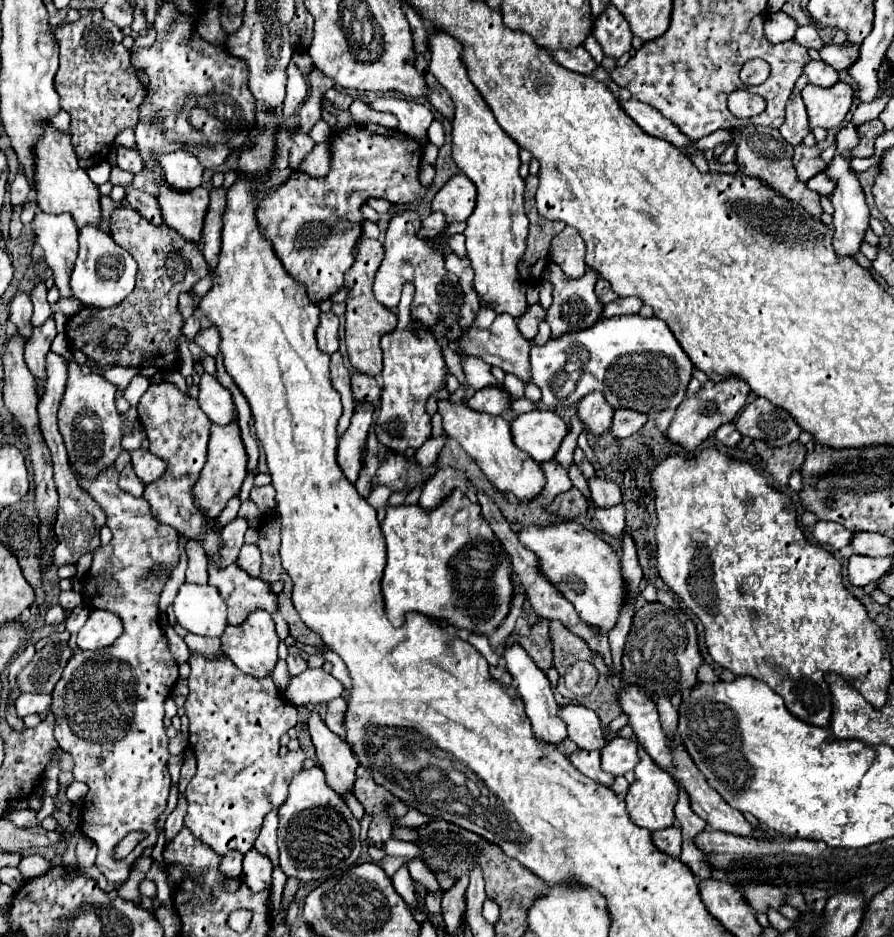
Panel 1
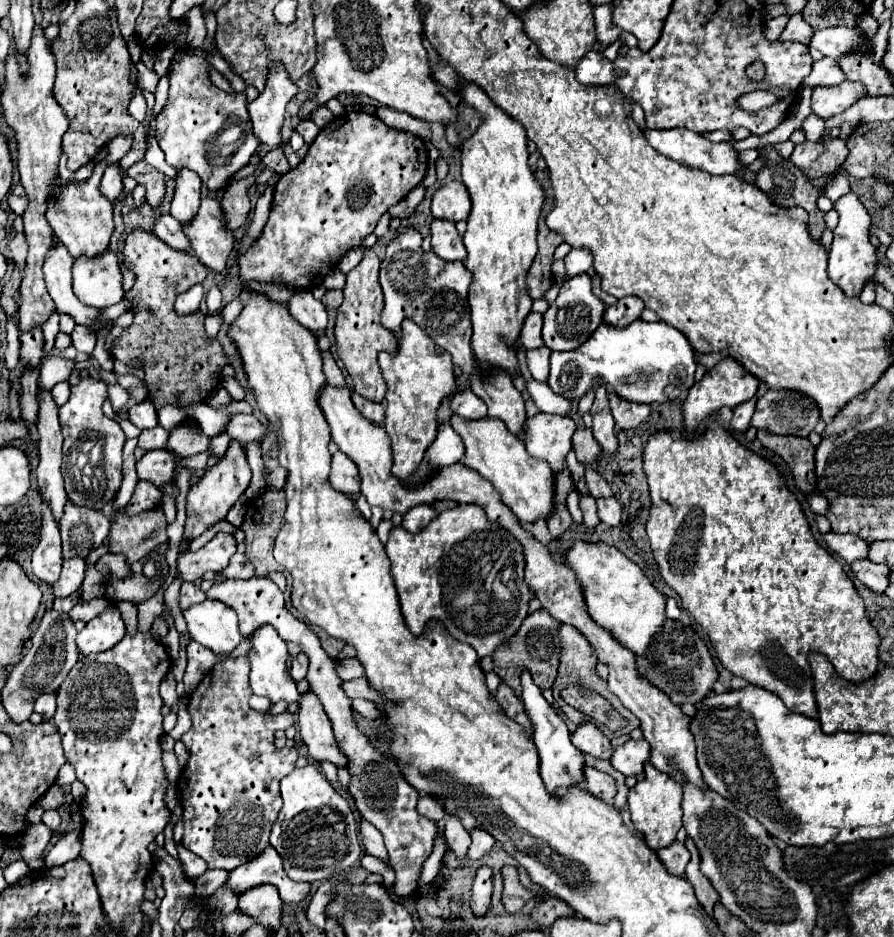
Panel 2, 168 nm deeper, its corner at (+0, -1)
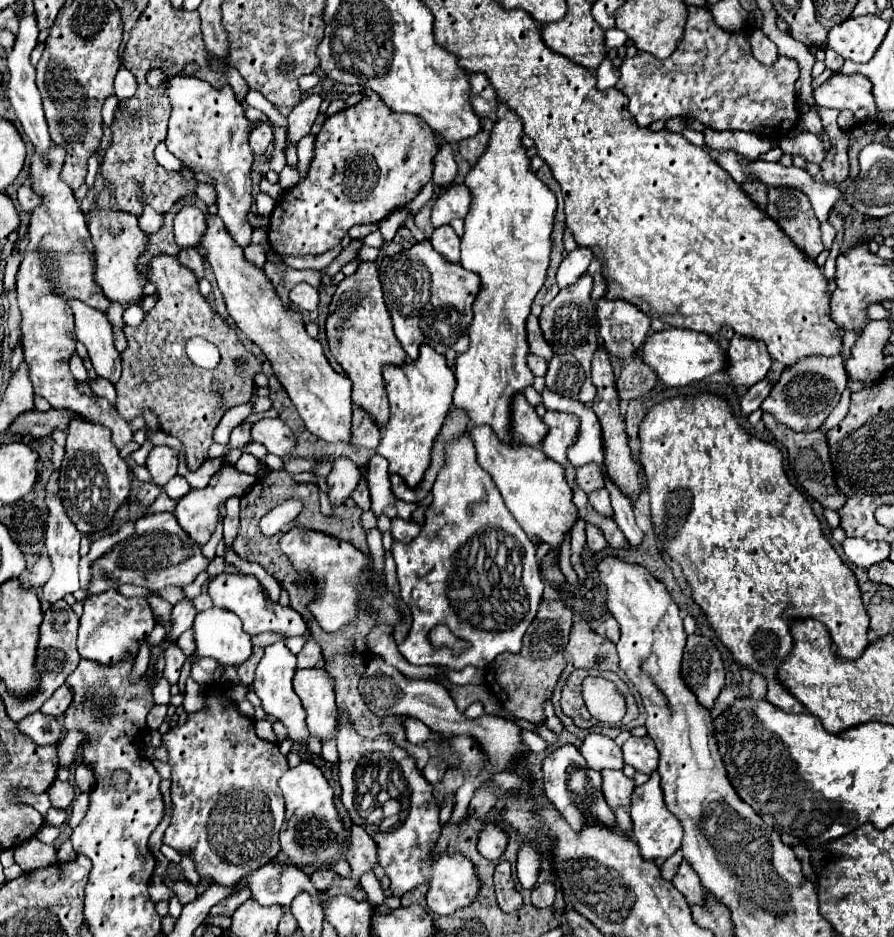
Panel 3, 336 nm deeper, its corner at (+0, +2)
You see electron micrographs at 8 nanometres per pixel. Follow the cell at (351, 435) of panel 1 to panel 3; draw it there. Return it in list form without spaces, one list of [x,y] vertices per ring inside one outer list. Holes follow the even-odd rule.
[[[338,458],[334,462],[332,472],[326,478],[330,504],[334,508],[344,504],[344,500],[350,498],[350,494],[356,488],[358,482],[360,482],[360,470],[358,470],[358,466],[352,460],[348,460],[348,458]]]

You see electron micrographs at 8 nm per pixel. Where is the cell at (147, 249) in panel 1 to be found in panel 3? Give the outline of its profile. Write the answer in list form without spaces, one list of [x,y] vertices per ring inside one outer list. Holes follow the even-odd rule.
[[[156,256],[144,274],[156,284],[160,300],[144,316],[142,324],[134,328],[126,326],[128,348],[124,350],[122,378],[116,384],[116,408],[128,422],[144,412],[156,414],[160,430],[182,442],[188,470],[198,470],[208,458],[218,420],[228,408],[250,400],[252,378],[260,372],[260,362],[244,348],[236,332],[214,314],[206,298],[198,292],[198,280],[192,270],[184,268],[172,256]],[[194,336],[202,336],[218,346],[222,362],[214,370],[202,370],[186,356],[184,346]]]

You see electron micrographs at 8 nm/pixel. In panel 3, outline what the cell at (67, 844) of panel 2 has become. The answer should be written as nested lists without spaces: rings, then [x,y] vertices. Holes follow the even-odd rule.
[[[64,842],[60,848],[58,848],[58,862],[72,862],[76,860],[76,852],[72,848],[72,842]]]

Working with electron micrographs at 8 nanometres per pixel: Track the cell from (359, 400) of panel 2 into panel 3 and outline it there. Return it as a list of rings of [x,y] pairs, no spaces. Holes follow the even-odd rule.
[[[354,406],[354,416],[352,416],[352,428],[350,428],[350,444],[356,450],[366,450],[366,448],[378,448],[380,442],[380,428],[374,424],[374,420],[358,406]]]

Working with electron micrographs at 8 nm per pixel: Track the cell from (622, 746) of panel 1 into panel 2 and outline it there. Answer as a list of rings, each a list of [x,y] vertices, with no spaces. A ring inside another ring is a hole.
[[[630,739],[624,745],[614,747],[612,757],[610,757],[610,763],[624,777],[630,777],[630,775],[642,773],[642,767],[648,761],[648,757],[650,757],[648,741],[646,739],[640,739],[640,741]]]

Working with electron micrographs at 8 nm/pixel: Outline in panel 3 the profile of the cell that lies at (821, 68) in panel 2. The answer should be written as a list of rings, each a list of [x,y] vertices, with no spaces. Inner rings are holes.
[[[826,48],[826,68],[830,68],[832,72],[838,72],[838,68],[844,64],[844,58],[838,56],[832,48]]]

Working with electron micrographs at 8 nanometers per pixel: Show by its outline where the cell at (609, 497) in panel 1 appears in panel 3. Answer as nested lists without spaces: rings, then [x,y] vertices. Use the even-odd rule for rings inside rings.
[[[586,464],[576,468],[576,484],[586,492],[594,492],[604,488],[604,472],[600,470],[598,464]]]

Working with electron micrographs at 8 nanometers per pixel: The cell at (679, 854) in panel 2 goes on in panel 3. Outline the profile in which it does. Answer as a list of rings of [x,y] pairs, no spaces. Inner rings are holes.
[[[682,862],[678,868],[678,874],[674,876],[672,884],[686,896],[688,904],[698,904],[704,906],[706,904],[706,894],[704,888],[700,888],[700,880],[696,876],[696,872],[692,872],[688,862]]]

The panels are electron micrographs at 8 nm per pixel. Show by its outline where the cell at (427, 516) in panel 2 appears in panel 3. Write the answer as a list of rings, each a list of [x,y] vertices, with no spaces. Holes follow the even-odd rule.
[[[392,520],[392,528],[390,528],[390,534],[392,534],[392,540],[396,542],[412,542],[420,532],[420,524],[416,524],[414,520]]]

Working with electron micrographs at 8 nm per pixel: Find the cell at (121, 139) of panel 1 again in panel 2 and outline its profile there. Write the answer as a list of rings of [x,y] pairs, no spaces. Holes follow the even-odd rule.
[[[132,135],[116,136],[108,144],[108,155],[101,162],[96,163],[94,173],[90,179],[82,183],[60,183],[56,179],[56,185],[52,187],[52,195],[48,199],[46,219],[50,227],[54,229],[54,235],[68,247],[72,257],[84,255],[100,255],[100,251],[108,249],[114,221],[112,221],[112,203],[100,193],[100,179],[102,179],[104,168],[108,165],[119,162],[131,149],[133,143]]]

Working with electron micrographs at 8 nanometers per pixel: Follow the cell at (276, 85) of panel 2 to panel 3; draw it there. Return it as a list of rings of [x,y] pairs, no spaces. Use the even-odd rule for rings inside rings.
[[[258,122],[256,130],[252,130],[252,134],[250,134],[250,148],[254,154],[264,156],[266,148],[270,146],[272,140],[274,140],[274,134],[272,134],[270,126],[266,122]]]

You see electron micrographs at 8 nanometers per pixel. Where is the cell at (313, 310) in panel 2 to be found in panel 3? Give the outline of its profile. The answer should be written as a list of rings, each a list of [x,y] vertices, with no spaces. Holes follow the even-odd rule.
[[[296,284],[288,294],[292,306],[298,310],[316,310],[318,308],[318,290],[310,284]]]

